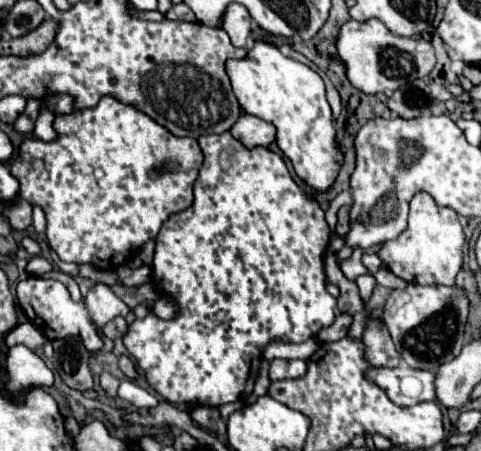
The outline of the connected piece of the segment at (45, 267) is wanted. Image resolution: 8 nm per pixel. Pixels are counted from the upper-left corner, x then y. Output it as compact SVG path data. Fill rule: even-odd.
M43 256L31 258L29 264L27 264L27 272L29 272L29 274L37 274L37 276L43 276L43 274L49 272L51 268L53 268L53 264L51 264L47 258L43 258Z

